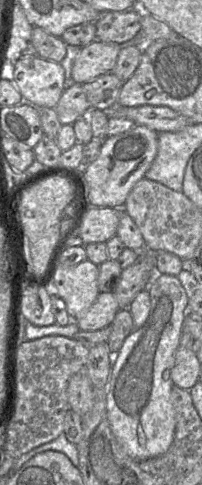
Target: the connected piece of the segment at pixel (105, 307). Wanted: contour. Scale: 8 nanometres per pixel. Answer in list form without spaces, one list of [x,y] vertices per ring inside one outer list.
[[[100,293],[88,312],[76,322],[80,331],[97,331],[110,326],[121,310],[113,293]]]

